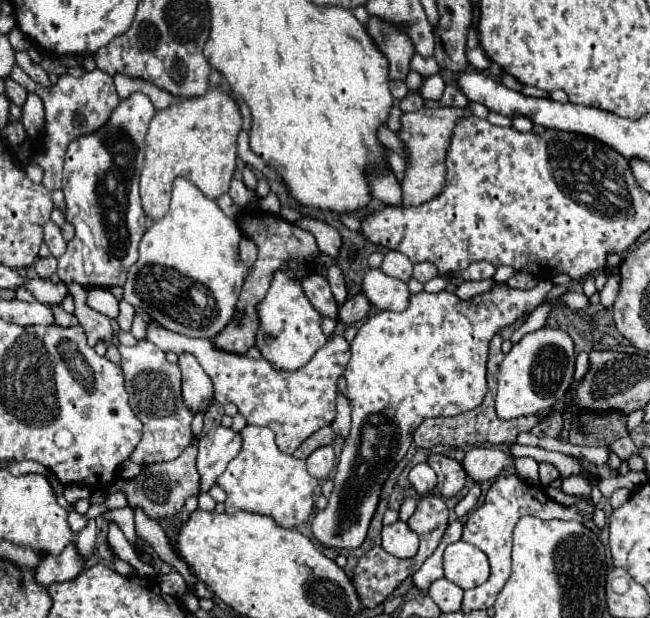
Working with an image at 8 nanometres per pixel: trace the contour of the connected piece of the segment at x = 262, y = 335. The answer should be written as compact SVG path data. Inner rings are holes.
M283 269L273 273L271 287L263 301L255 305L259 327L255 333L255 347L261 357L277 371L297 371L309 363L309 359L327 343L321 331L321 315L303 293L301 281L289 277Z

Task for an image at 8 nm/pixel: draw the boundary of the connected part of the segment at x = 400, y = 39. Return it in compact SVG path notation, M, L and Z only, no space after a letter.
M377 17L369 19L367 31L377 47L387 55L391 65L391 79L405 79L409 73L409 59L415 53L411 39L399 27Z

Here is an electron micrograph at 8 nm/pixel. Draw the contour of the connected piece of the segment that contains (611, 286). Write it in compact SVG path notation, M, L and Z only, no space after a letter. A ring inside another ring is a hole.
M609 275L603 291L599 293L601 295L601 303L605 307L611 307L613 301L615 301L615 297L617 297L617 293L619 293L619 277L617 275Z

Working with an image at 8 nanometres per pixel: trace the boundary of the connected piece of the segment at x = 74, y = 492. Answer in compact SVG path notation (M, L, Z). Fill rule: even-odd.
M69 485L69 487L65 489L65 499L67 499L71 505L75 505L75 501L81 499L81 497L89 497L89 489L87 489L85 485Z

